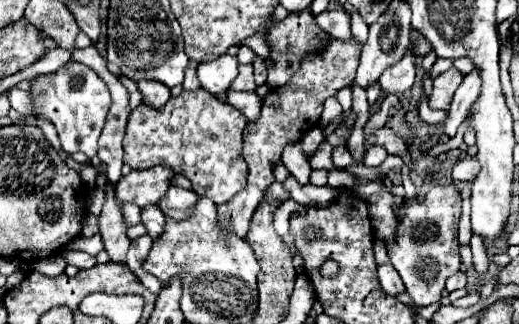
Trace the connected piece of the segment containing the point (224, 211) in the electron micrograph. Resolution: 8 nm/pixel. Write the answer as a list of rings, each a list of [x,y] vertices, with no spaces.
[[[331,39],[331,45],[323,53],[307,55],[301,61],[299,71],[291,77],[287,85],[269,91],[269,95],[263,99],[263,109],[259,119],[253,123],[247,123],[243,131],[243,143],[245,143],[243,159],[249,165],[247,187],[237,197],[217,207],[219,221],[223,221],[223,229],[231,229],[231,233],[245,239],[251,217],[263,199],[263,189],[267,189],[275,181],[271,167],[279,163],[283,147],[291,141],[297,141],[307,129],[317,125],[319,115],[323,111],[323,101],[327,97],[335,95],[341,87],[347,87],[353,83],[355,69],[359,65],[359,53],[361,53],[361,47],[357,45],[355,39],[347,43],[339,39]]]

